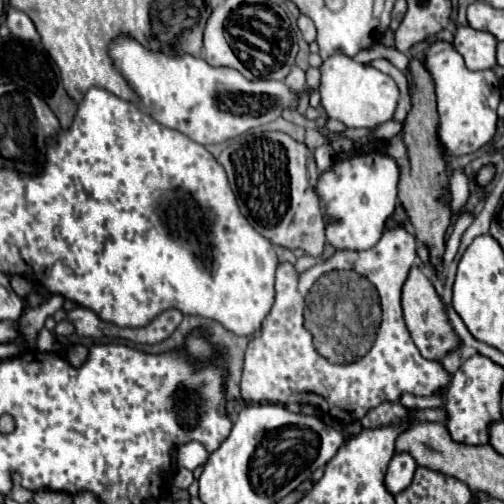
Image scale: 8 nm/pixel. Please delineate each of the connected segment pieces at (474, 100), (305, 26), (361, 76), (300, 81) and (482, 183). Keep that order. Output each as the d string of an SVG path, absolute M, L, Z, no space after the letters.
M438 41L426 53L426 67L430 69L436 85L436 101L438 101L438 135L444 147L444 153L450 157L476 153L486 143L492 141L496 123L498 123L498 103L500 103L500 79L492 69L488 71L470 71L464 65L464 59L458 51L452 49L450 43Z
M300 15L300 17L298 17L298 27L300 27L302 37L304 37L306 43L312 43L312 41L316 39L316 27L314 27L312 19L308 19L306 15Z
M336 51L320 65L320 103L330 119L342 121L348 127L378 127L392 119L396 103L398 103L398 87L392 77L374 69L372 65L364 65L354 61L352 57Z
M292 67L292 71L288 73L288 77L284 81L292 91L302 91L306 85L306 77L304 77L304 71L300 67Z
M486 163L486 165L482 165L482 167L476 171L474 183L476 183L478 189L486 189L494 177L496 177L496 165L494 165L494 163Z

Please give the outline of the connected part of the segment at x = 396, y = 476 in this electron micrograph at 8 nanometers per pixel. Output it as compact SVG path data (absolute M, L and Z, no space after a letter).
M396 453L386 471L386 489L396 495L412 483L412 475L416 471L416 461L408 453Z

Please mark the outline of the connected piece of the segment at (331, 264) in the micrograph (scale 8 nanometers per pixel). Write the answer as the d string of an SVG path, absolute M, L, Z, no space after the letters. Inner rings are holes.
M402 225L384 229L380 241L366 249L366 251L336 251L328 261L316 263L302 275L296 275L294 267L290 263L280 263L276 271L276 303L270 309L268 317L262 323L260 335L256 335L246 349L246 363L242 371L242 399L246 405L254 403L308 403L318 407L322 413L340 419L342 423L350 425L354 421L360 421L368 409L380 405L382 401L398 401L402 393L412 393L412 395L432 395L436 389L446 387L450 377L442 369L440 361L428 361L420 355L418 347L412 343L410 331L404 323L402 311L400 311L400 291L404 287L404 279L408 277L408 271L412 269L416 261L416 241L414 235L410 235ZM338 269L354 269L358 275L366 277L380 295L380 305L382 305L382 323L378 329L378 335L370 347L370 351L360 357L358 361L352 363L330 363L324 359L318 349L314 347L312 335L308 335L308 329L304 327L304 295L308 293L308 287L312 287L320 278L320 275L328 271L338 271Z

